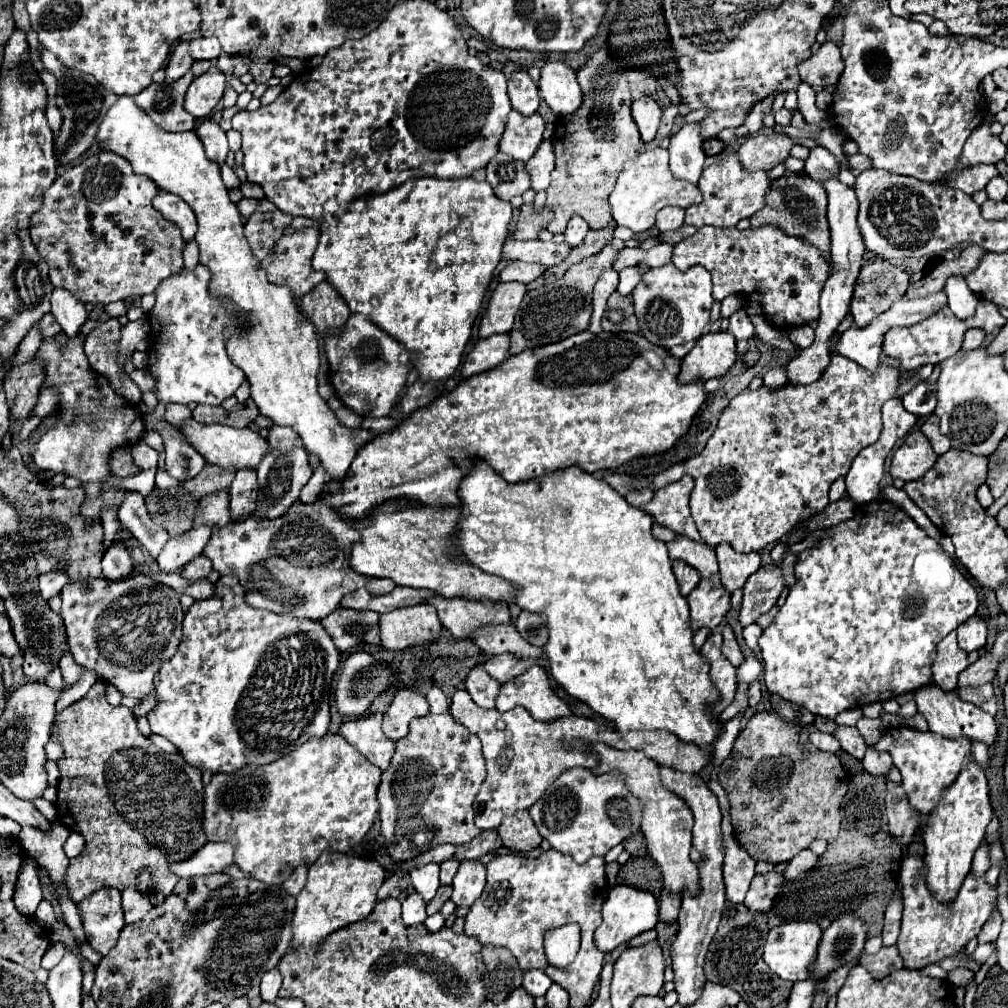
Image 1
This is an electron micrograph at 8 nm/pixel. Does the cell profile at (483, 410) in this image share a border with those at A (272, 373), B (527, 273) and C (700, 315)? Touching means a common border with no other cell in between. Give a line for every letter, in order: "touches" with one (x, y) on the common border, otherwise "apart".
A: touches (353, 460)
B: apart
C: touches (652, 342)

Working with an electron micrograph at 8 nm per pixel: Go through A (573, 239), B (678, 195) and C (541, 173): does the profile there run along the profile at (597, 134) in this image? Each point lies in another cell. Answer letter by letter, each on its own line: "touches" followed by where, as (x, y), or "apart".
A: touches (581, 217)
B: touches (615, 184)
C: touches (554, 165)

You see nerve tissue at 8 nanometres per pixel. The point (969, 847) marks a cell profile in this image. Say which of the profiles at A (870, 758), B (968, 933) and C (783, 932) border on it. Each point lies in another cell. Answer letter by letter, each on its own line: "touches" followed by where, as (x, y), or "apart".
A: apart
B: touches (930, 891)
C: apart

